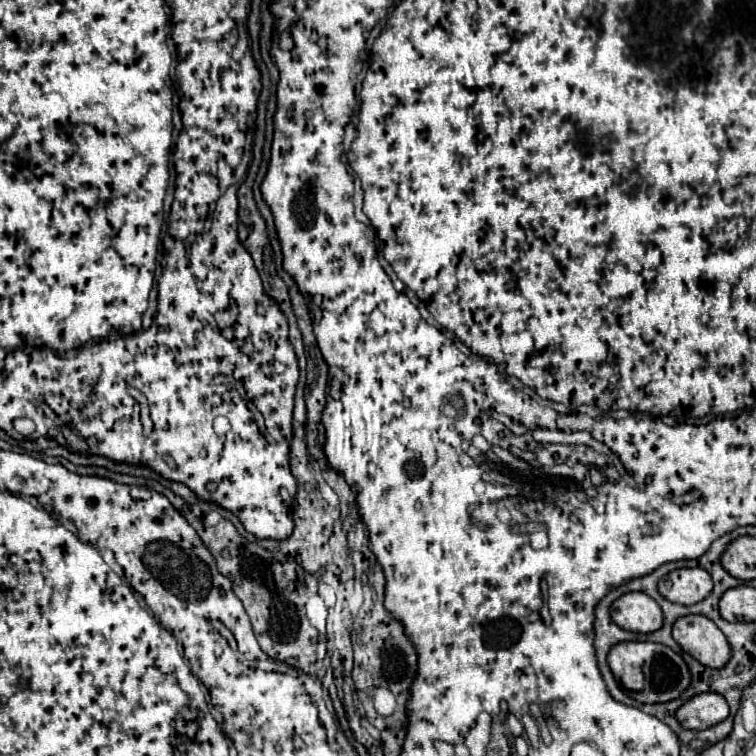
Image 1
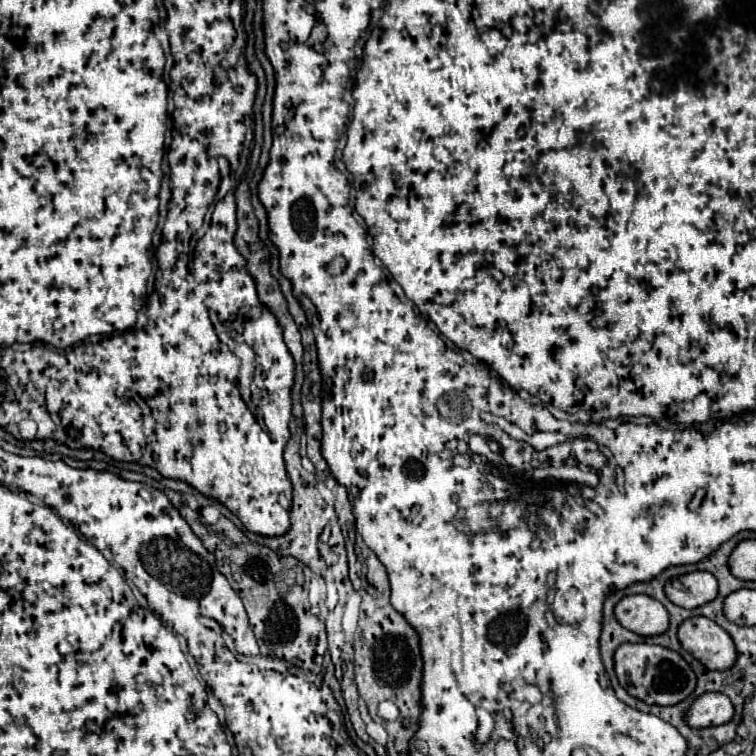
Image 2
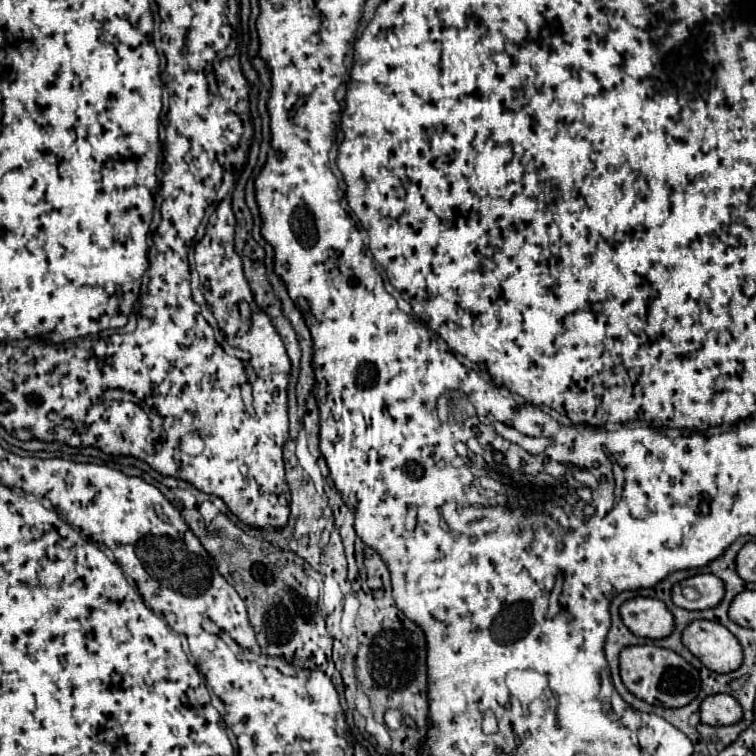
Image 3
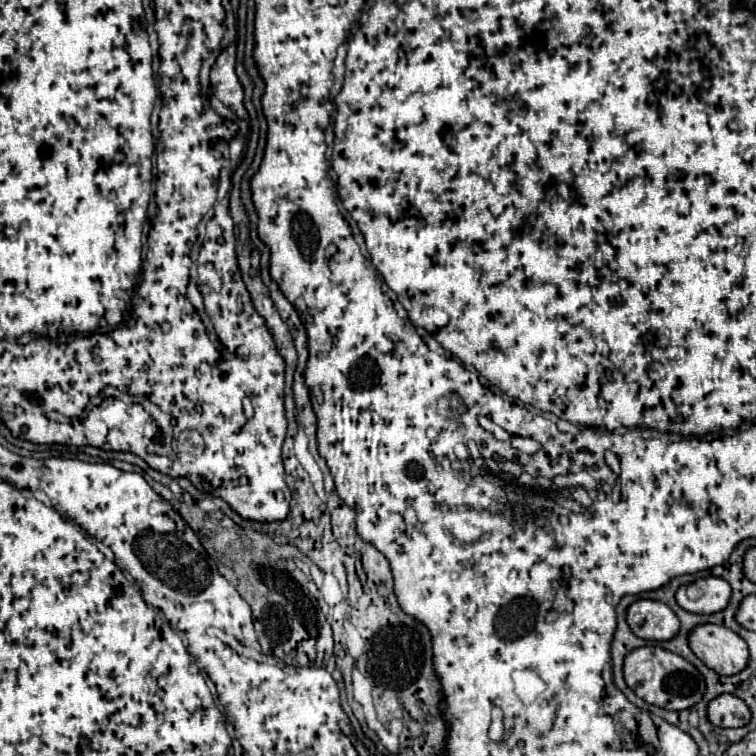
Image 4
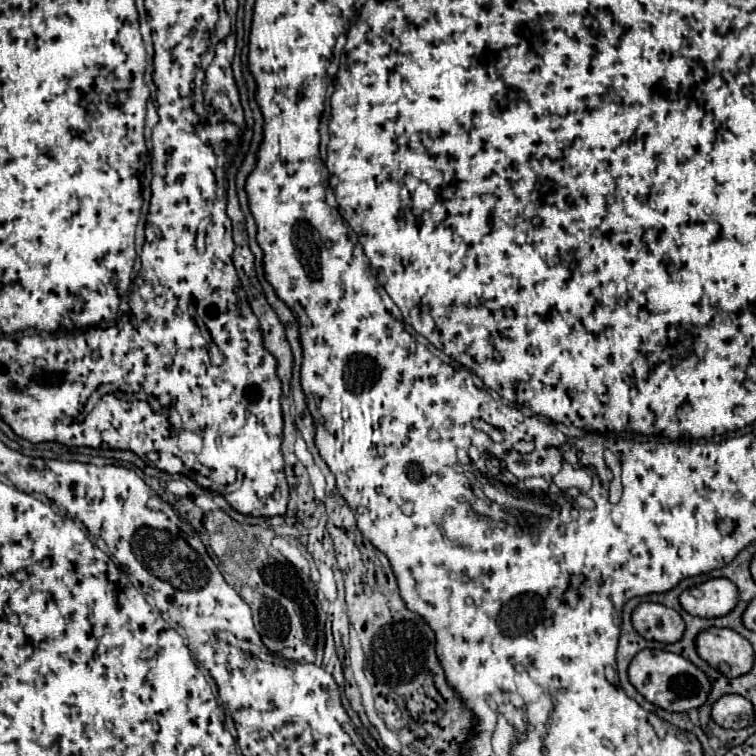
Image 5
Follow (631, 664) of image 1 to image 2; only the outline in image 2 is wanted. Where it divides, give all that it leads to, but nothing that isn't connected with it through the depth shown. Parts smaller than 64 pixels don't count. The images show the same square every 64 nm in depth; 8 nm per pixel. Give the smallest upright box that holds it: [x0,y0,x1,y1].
[614,644,696,706]

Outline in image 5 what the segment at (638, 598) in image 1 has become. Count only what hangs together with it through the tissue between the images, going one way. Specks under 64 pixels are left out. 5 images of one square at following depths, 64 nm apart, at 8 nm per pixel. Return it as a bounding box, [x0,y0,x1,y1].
[632,602,684,642]

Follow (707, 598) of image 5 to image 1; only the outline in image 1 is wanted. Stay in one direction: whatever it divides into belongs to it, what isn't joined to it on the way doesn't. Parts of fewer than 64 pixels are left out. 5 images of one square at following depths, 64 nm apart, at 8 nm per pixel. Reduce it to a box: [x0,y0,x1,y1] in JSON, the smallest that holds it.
[660,568,712,604]

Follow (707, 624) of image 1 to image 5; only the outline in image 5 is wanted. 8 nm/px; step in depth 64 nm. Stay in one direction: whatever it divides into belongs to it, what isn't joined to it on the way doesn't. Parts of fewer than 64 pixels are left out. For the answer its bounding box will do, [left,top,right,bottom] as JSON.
[696,628,752,678]

